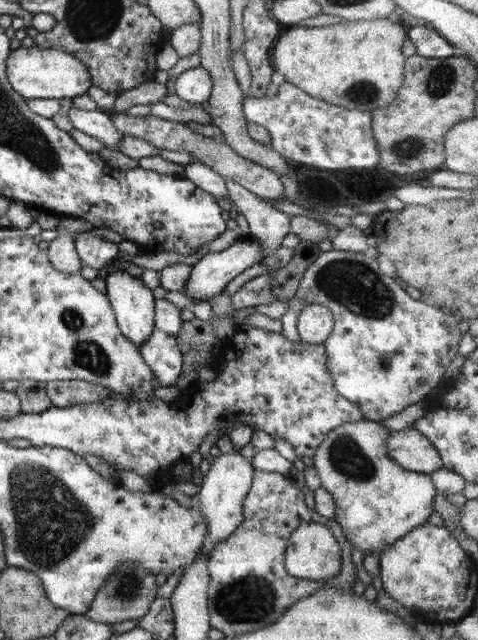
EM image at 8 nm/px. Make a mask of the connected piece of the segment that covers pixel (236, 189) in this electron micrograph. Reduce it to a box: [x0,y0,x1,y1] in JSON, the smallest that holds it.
[225,178,290,256]

